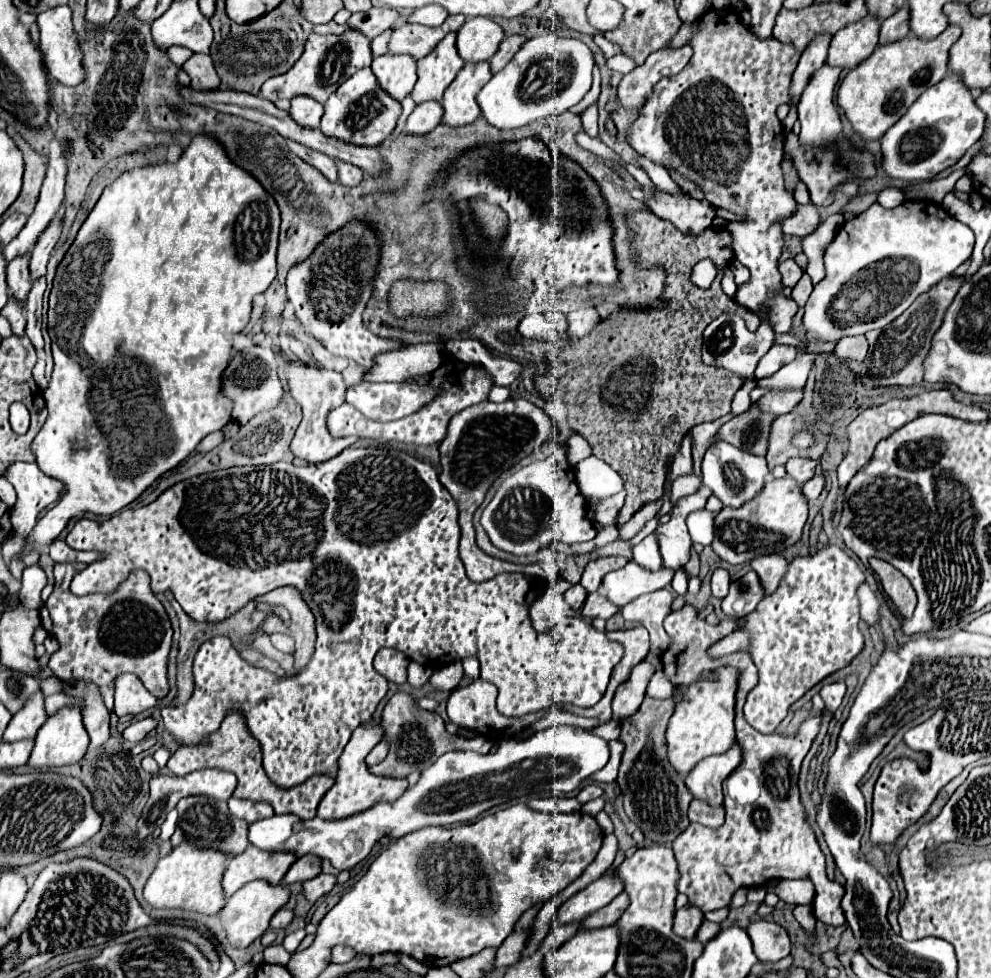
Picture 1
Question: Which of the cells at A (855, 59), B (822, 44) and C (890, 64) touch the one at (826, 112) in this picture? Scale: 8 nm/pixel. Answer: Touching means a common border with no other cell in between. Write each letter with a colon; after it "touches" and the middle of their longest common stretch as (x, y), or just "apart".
A: touches (834, 66)
B: touches (809, 80)
C: touches (838, 105)

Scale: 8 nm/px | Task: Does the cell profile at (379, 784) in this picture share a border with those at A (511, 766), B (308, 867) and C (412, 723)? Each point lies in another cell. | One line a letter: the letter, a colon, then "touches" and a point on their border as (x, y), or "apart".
A: touches (364, 810)
B: apart
C: touches (384, 776)

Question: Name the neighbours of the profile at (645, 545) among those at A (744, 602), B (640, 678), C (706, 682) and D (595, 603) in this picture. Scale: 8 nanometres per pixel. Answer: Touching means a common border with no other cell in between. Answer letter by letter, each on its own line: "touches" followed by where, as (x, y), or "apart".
A: apart
B: apart
C: apart
D: apart

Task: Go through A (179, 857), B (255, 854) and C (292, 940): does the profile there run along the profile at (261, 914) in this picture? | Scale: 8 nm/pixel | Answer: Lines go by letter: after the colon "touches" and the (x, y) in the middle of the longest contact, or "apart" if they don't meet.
A: touches (223, 905)
B: touches (254, 880)
C: apart

